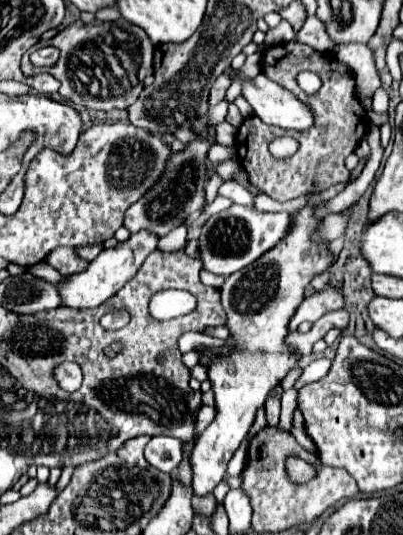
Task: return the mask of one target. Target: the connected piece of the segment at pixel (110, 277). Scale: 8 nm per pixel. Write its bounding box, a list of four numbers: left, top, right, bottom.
[57,229,159,309]

